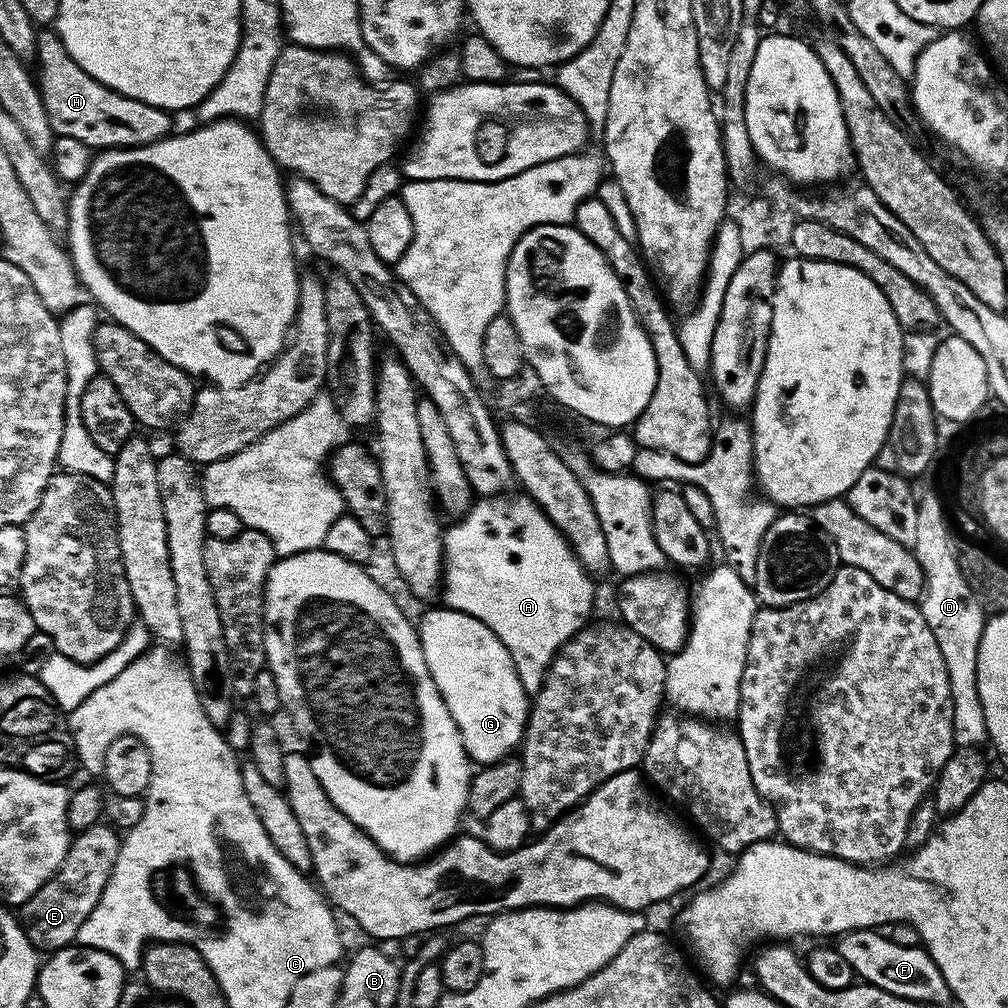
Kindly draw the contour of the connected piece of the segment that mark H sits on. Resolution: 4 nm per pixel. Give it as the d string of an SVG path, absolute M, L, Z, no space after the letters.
M44 30L36 37L35 59L40 59L40 76L38 72L38 87L40 97L46 108L46 114L50 118L50 126L56 136L66 138L78 138L90 150L103 150L106 148L137 148L143 144L153 144L164 139L173 131L172 120L163 108L155 108L141 100L135 100L124 96L114 89L108 88L102 82L98 82L66 50L66 46L56 35L55 31Z

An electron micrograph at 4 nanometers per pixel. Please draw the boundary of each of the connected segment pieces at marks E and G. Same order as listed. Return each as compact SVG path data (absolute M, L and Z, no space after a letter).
M107 822L75 833L59 870L25 904L19 905L18 919L26 938L37 950L66 948L76 940L82 922L90 918L90 910L98 906L106 890L106 882L110 882L121 839L121 833L116 833Z
M447 606L430 609L418 620L418 631L426 666L458 726L469 761L476 763L477 760L477 765L483 766L497 764L499 760L511 757L521 747L524 739L530 696L519 681L506 646L482 622Z

